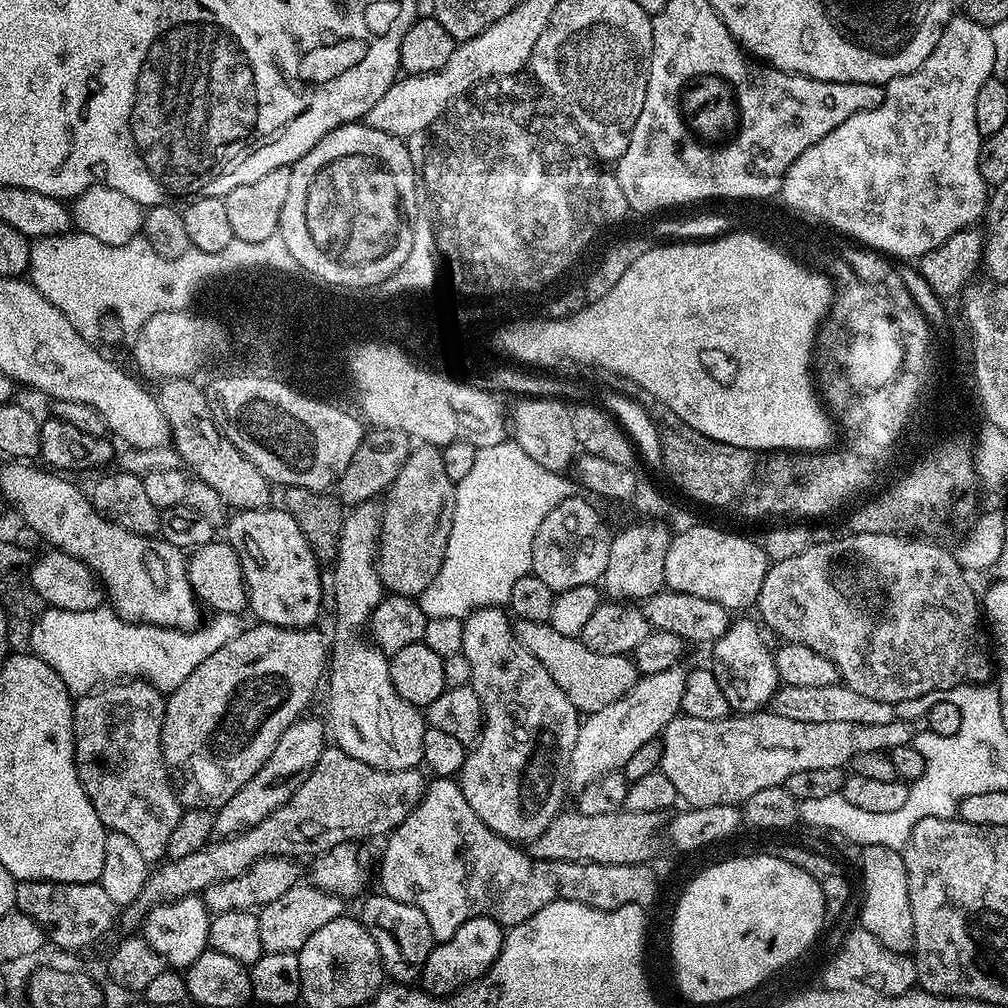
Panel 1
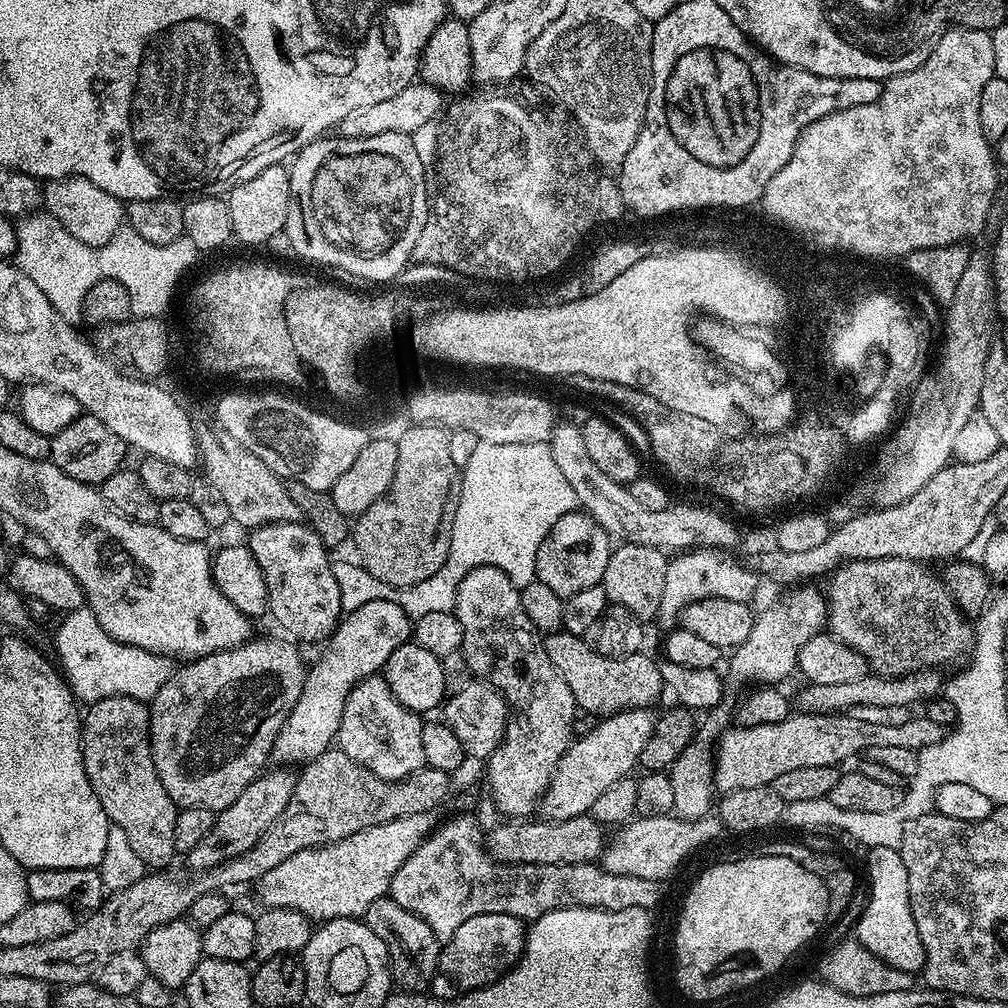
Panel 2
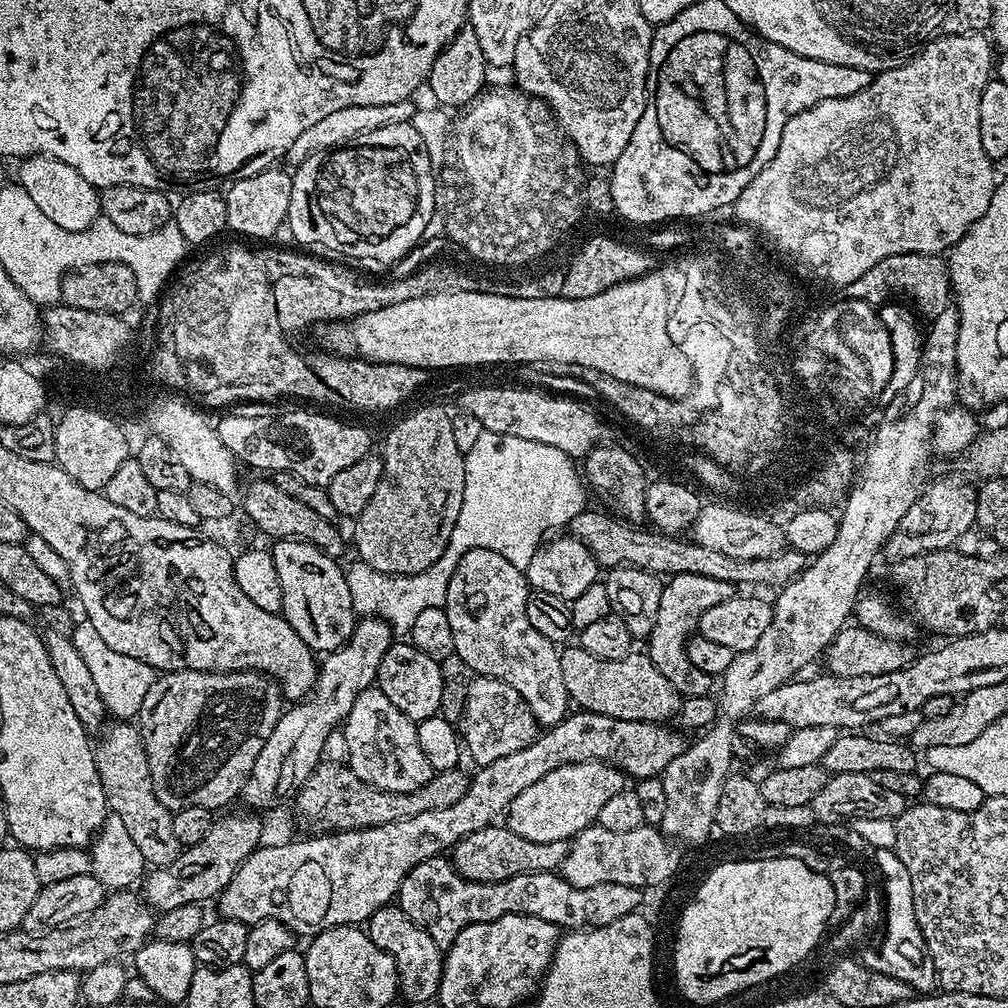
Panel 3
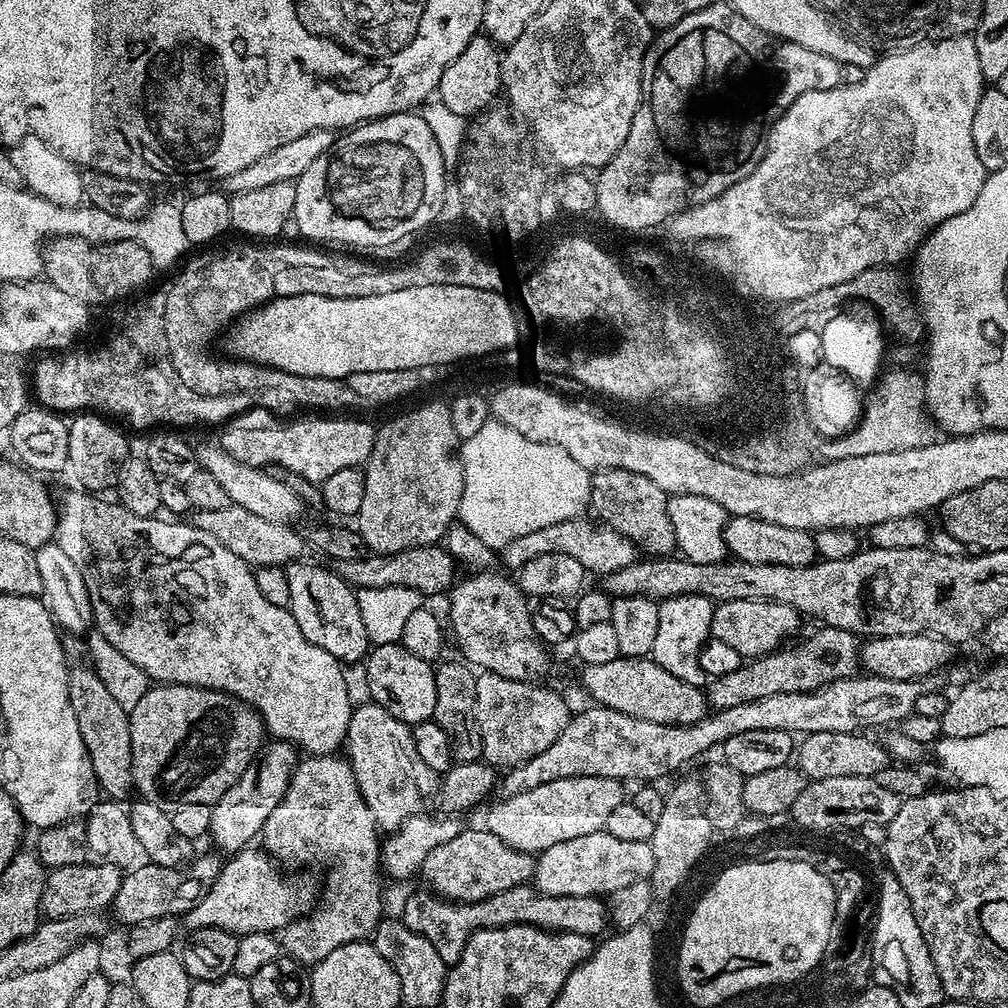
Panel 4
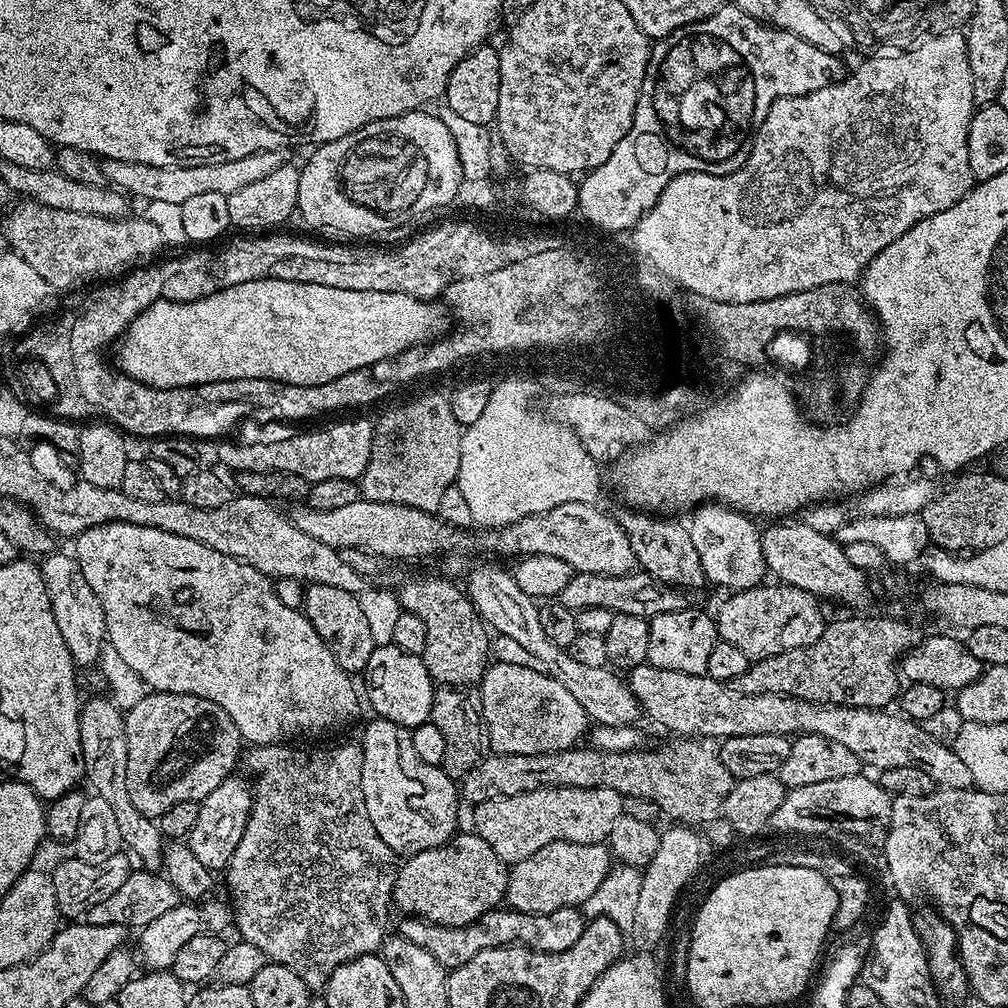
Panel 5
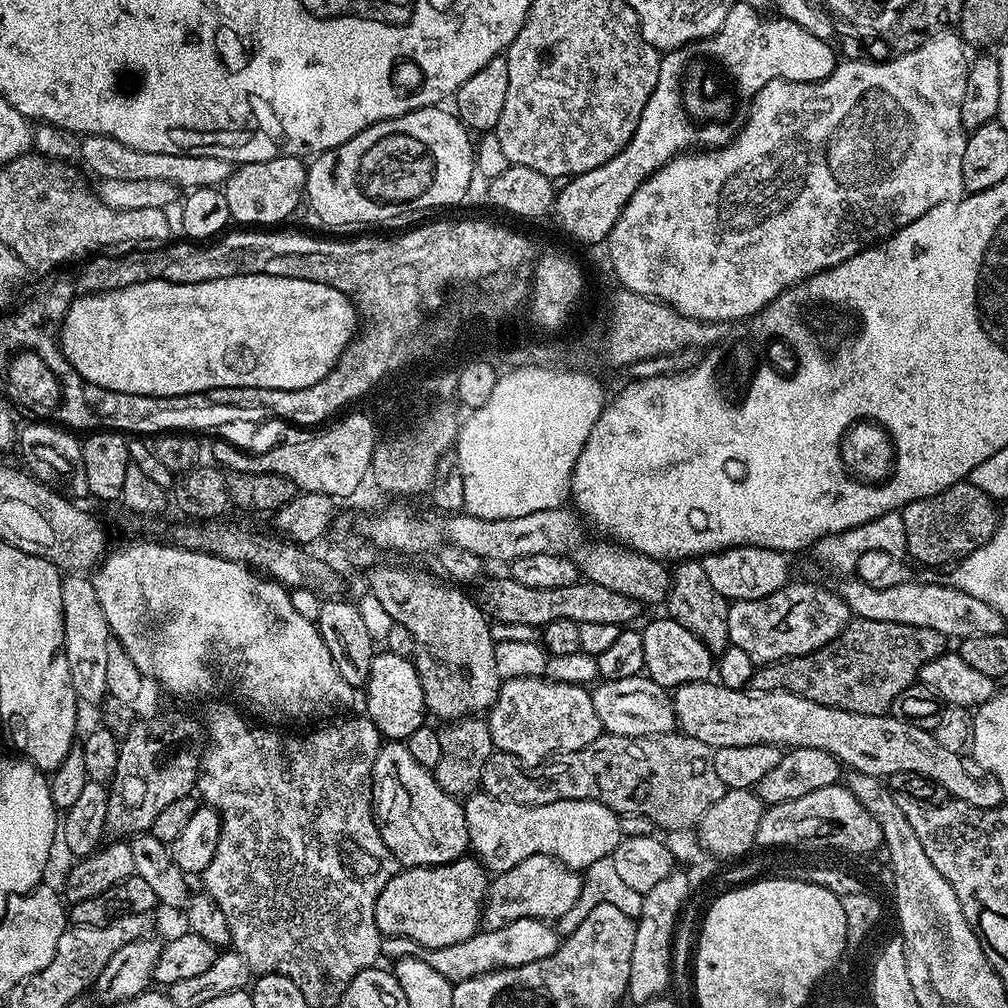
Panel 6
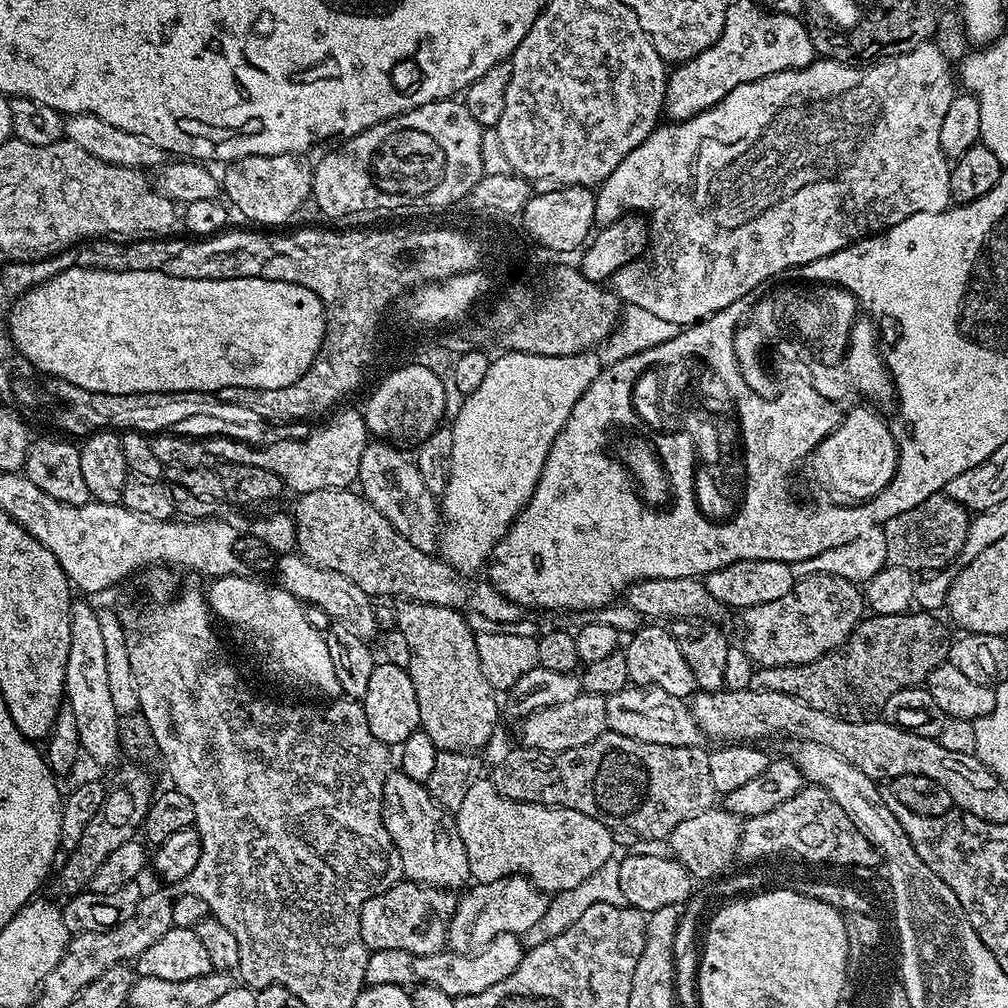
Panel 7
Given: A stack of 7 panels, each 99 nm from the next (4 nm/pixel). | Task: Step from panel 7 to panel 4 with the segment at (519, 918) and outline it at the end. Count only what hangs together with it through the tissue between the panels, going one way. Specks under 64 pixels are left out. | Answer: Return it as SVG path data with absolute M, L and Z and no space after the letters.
M607 830L594 834L582 834L582 838L566 838L566 842L558 842L546 851L539 853L536 861L534 887L542 894L551 896L598 896L611 897L612 893L622 890L639 880L648 880L652 875L656 862L654 850L647 840L642 842L626 842L624 838L614 838Z

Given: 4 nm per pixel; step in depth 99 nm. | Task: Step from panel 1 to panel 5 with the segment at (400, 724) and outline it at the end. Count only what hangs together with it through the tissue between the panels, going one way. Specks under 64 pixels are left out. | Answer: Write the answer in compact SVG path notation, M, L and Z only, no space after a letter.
M372 718L364 728L364 737L359 737L358 743L364 752L360 789L364 795L366 814L378 838L382 838L382 842L386 842L392 852L407 858L422 850L442 846L457 835L456 823L460 820L460 808L462 809L462 796L458 791L457 781L450 779L443 767L430 766L422 762L422 758L418 758L409 729L389 720Z

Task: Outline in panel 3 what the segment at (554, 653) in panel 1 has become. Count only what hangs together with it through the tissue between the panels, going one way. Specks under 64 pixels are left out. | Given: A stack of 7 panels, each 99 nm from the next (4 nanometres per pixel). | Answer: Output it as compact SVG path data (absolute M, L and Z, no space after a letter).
M579 646L565 647L560 652L562 682L566 682L569 701L577 709L606 714L626 722L650 722L659 724L677 715L682 697L670 681L658 671L658 666L646 654L633 654L618 662L606 662L586 654Z

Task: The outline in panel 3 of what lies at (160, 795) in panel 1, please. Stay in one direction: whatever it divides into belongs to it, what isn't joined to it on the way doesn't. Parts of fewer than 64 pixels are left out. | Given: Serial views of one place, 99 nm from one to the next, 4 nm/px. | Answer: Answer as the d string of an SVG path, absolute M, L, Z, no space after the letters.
M112 722L103 729L100 738L100 741L95 741L94 751L98 778L102 782L102 790L108 799L110 811L122 818L130 838L134 838L135 844L138 845L145 865L175 865L182 846L174 834L173 809L162 806L162 802L158 802L154 794L139 727L132 722Z

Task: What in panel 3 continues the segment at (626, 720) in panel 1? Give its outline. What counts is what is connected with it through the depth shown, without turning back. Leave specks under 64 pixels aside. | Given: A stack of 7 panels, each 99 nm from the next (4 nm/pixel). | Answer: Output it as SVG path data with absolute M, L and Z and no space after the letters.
M603 760L560 766L558 770L552 770L550 774L546 774L546 778L538 778L534 786L522 790L522 794L518 794L514 802L510 802L510 806L506 809L506 817L508 816L506 827L514 830L514 834L522 834L522 838L530 838L530 842L571 841L582 830L596 823L602 806L606 806L606 802L614 798L614 794L625 791L624 780L626 781L625 773L621 772L616 765Z

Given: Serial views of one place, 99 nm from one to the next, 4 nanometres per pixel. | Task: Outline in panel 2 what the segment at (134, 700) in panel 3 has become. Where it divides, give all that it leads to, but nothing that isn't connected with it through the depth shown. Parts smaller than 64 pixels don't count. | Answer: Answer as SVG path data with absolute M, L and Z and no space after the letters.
M87 606L67 613L61 620L64 621L56 628L55 659L77 701L89 705L102 698L125 696L150 702L171 678L173 657L154 654L110 638L110 634L98 626L98 618L94 618Z

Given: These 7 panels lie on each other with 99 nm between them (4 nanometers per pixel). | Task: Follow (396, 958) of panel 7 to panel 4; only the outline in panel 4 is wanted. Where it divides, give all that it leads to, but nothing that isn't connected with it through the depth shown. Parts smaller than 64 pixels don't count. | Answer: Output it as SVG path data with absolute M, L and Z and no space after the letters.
M531 883L519 884L502 894L482 898L478 902L458 904L437 896L431 890L412 892L404 900L402 919L414 934L422 934L442 958L446 966L454 965L462 958L466 942L480 930L505 928L507 924L529 924L535 928L545 928L547 932L569 932L586 934L593 938L605 935L604 927L610 924L610 908L598 896L551 896L542 894Z

